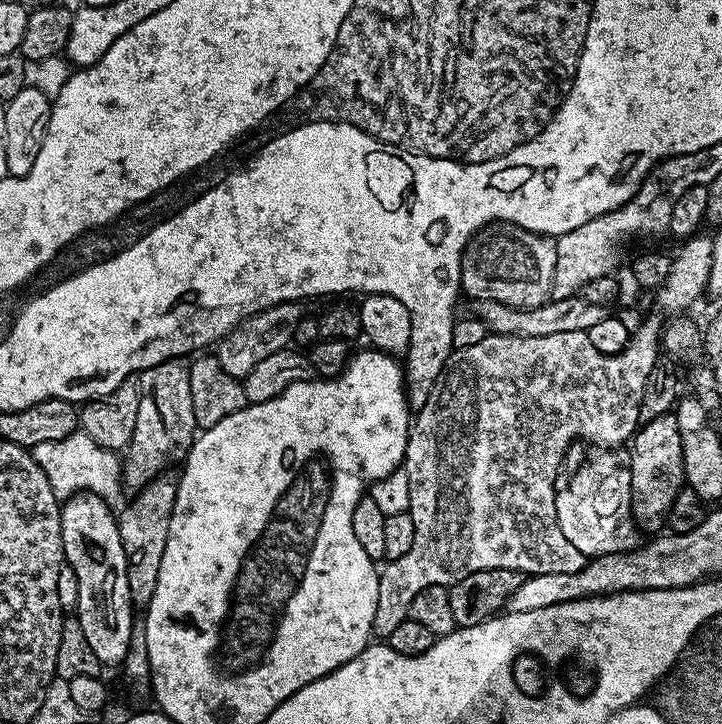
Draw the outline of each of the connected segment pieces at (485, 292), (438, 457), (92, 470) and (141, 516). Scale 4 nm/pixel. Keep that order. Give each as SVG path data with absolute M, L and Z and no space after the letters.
M489 224L464 248L461 291L473 301L496 301L518 308L538 307L551 297L555 266L557 244L553 237L538 235L515 224Z
M648 322L641 323L637 332L631 333L628 338L628 345L626 345L621 352L613 356L602 354L598 350L594 350L594 345L590 343L590 338L587 332L576 333L560 333L551 334L545 337L518 337L518 336L500 336L489 334L486 338L482 338L482 342L476 343L474 346L466 346L465 348L458 348L453 350L450 358L446 362L446 366L442 370L439 380L437 380L434 390L430 394L430 398L426 398L426 406L422 406L415 413L414 419L411 421L408 430L408 445L404 451L403 467L406 470L406 478L410 478L410 506L408 512L412 516L414 522L414 546L410 546L410 550L406 550L406 554L402 554L402 558L397 560L388 560L379 569L380 581L378 582L378 610L374 610L374 626L373 633L377 637L387 638L393 631L402 623L403 620L408 619L408 611L410 610L410 602L414 602L418 590L426 590L426 586L431 584L443 584L451 586L459 582L462 578L466 578L470 574L474 574L478 570L490 570L491 568L501 568L502 570L514 570L515 572L523 574L525 577L537 576L538 574L574 574L574 570L582 570L582 566L586 563L586 558L582 554L582 550L578 550L571 542L566 542L566 538L562 534L562 530L558 530L558 522L556 521L556 477L562 471L562 465L573 447L575 440L588 439L592 446L624 446L631 441L632 437L636 435L636 430L640 424L640 403L642 402L642 386L646 386L646 374L650 374L650 370L654 370L654 362L658 359L658 353L662 348L662 328L658 323L648 325Z
M77 430L58 442L41 442L31 448L32 457L42 466L57 500L69 500L78 492L92 492L95 496L115 502L122 493L122 460L113 449L98 446L94 438Z
M165 474L157 475L121 512L118 512L122 550L126 554L126 582L130 586L133 605L147 606L154 598L154 586L158 586L158 569L162 566L162 554L166 554L166 538L170 538L170 518L174 514L174 498L177 481Z

